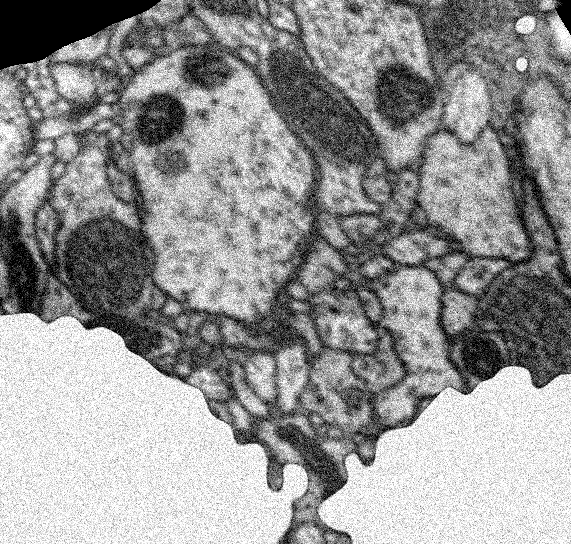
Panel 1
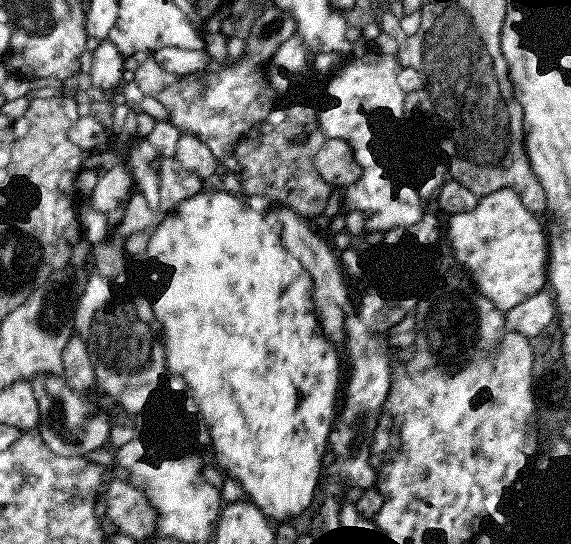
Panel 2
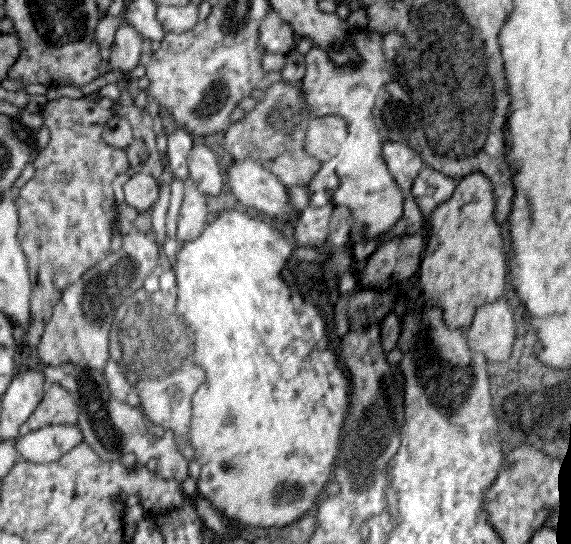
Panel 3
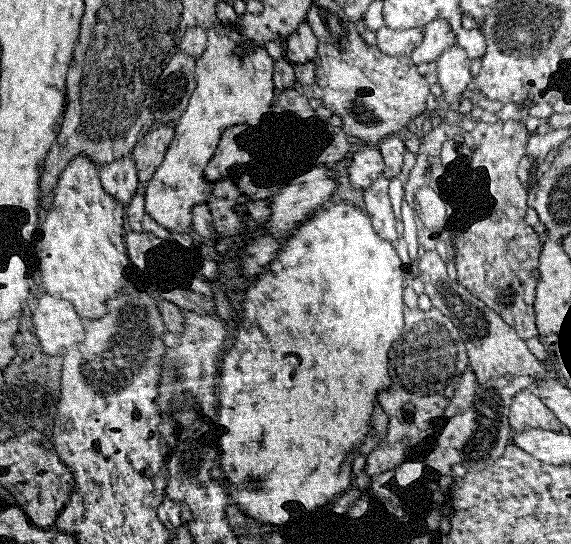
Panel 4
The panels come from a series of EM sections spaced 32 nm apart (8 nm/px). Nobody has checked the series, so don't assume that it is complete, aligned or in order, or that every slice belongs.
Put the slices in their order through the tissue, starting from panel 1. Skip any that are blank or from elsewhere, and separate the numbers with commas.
1, 3, 4, 2

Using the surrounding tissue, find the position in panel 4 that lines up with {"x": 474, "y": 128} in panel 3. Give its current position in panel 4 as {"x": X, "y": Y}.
{"x": 93, "y": 110}

